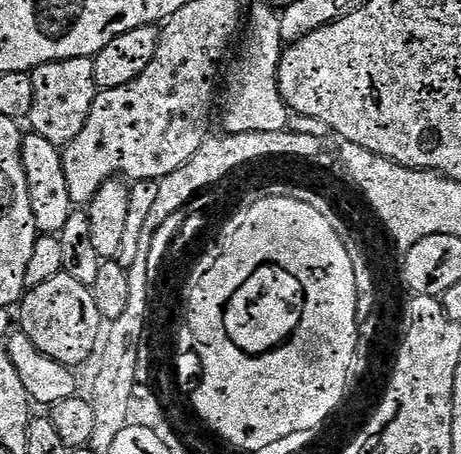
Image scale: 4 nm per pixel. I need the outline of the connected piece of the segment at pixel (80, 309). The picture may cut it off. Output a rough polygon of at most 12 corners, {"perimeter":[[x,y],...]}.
{"perimeter":[[64,270],[20,301],[21,331],[75,366],[99,351],[94,289]]}

